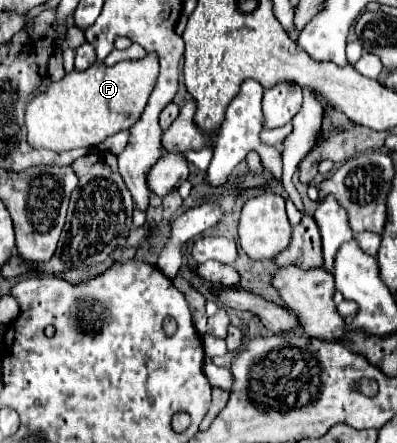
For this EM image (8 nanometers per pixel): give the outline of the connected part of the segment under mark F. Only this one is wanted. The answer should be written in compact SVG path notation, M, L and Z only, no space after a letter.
M157 54L139 60L121 60L115 66L93 64L83 72L69 72L59 82L51 82L47 90L27 104L27 142L33 148L65 152L73 148L91 148L105 138L131 128L143 114L147 100L159 76Z

